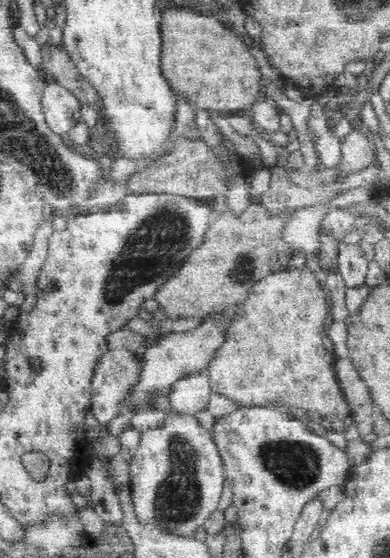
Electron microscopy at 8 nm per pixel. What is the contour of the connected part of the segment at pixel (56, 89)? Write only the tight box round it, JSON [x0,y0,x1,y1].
[42,79,82,136]

